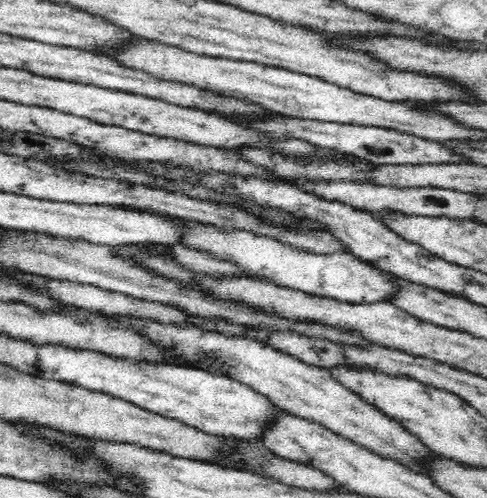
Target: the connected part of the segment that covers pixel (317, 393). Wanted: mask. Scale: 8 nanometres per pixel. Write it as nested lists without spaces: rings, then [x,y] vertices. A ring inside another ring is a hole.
[[[132,317],[116,319],[132,325],[146,337],[152,337],[162,346],[168,346],[168,349],[172,347],[175,354],[188,362],[188,366],[243,382],[271,398],[285,412],[325,426],[333,433],[381,457],[388,457],[416,474],[430,475],[431,463],[438,460],[439,454],[424,444],[408,427],[342,385],[329,370],[304,364],[271,346],[264,346],[247,338],[228,338],[218,333],[206,333],[195,326],[161,325],[159,322]]]

